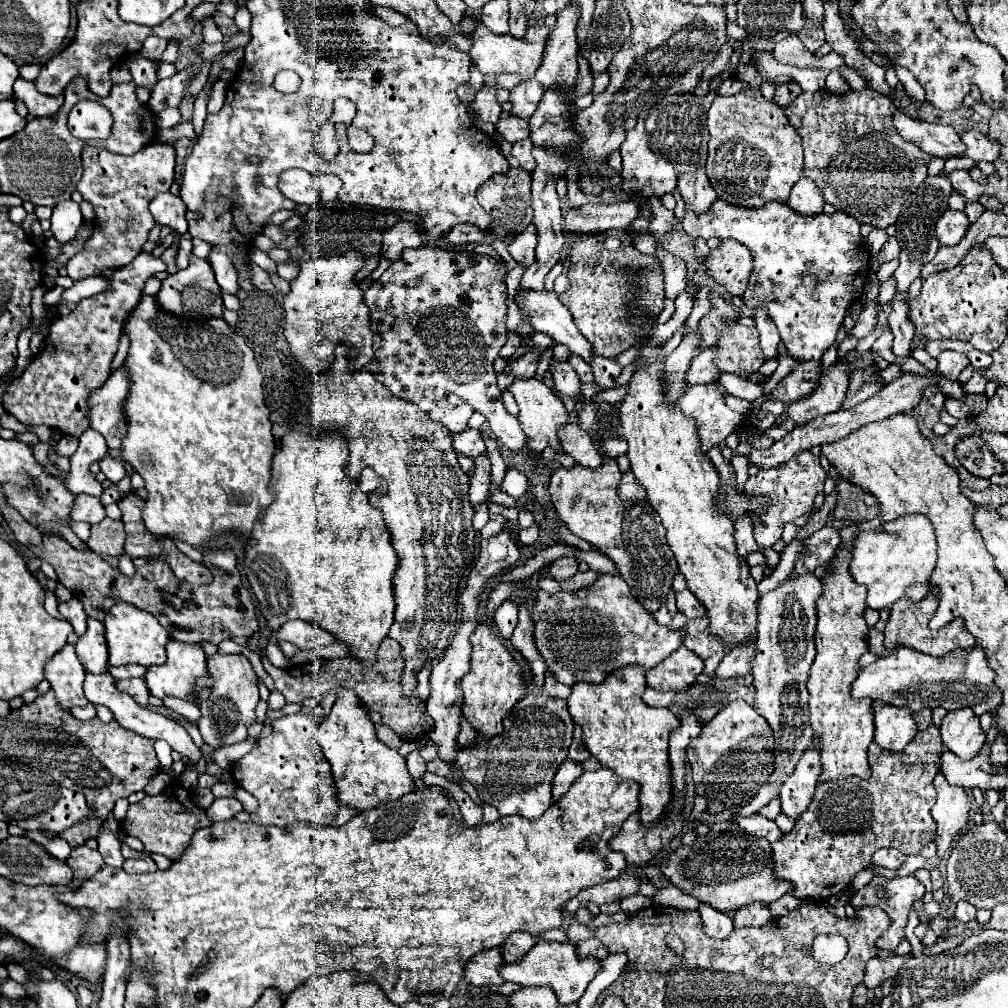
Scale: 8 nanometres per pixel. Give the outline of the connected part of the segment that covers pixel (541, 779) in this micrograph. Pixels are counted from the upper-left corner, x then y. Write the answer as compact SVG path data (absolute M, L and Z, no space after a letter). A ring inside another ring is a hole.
M527 694L505 718L501 734L469 748L459 748L455 764L461 768L463 778L477 788L479 798L495 806L501 816L519 814L535 820L553 804L551 780L559 764L567 760L573 728L575 722L569 714L567 700Z

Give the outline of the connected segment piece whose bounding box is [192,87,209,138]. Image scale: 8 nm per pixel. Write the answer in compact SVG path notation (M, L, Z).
M203 87L198 97L194 100L193 109L193 126L197 138L201 135L205 118L207 116L208 96L206 95L206 87Z

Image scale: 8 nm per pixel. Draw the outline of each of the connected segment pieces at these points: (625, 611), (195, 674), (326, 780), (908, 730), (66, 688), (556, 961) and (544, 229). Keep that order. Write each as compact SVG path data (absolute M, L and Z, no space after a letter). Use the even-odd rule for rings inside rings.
M603 574L593 586L575 594L559 592L549 596L539 590L533 620L537 648L545 658L547 670L569 686L577 680L601 682L609 672L625 664L639 664L649 670L675 652L685 640L683 628L671 630L669 626L661 626L653 614L633 598L627 582L611 574Z
M171 640L167 644L167 662L163 666L151 666L145 674L145 682L147 682L147 688L153 696L165 700L167 696L175 696L175 698L181 698L181 700L187 700L189 696L193 696L195 702L203 702L209 698L209 688L199 688L199 678L201 676L209 676L209 670L207 670L207 664L205 664L207 656L203 654L201 646L197 644L181 644L181 642L175 642Z
M307 712L281 716L273 722L271 734L257 740L255 748L233 764L231 776L235 784L259 802L257 812L251 814L253 822L285 828L297 820L309 820L321 826L329 826L335 820L341 804L337 800L331 764L313 742L315 726L315 718Z
M875 702L875 742L885 750L905 748L917 734L911 708Z
M65 644L45 666L45 678L51 682L51 688L57 694L57 700L63 708L81 706L85 708L89 700L83 694L85 668L81 666L75 644Z
M537 942L519 962L505 964L501 968L501 976L521 986L551 986L557 994L559 1004L571 1004L583 996L587 984L599 970L601 960L593 956L577 956L577 950L567 942Z
M533 148L533 158L537 162L535 170L531 172L533 176L533 186L531 186L531 192L533 192L533 210L535 210L535 218L533 218L533 224L537 228L537 234L539 234L539 244L537 244L537 256L535 256L535 264L531 264L523 278L521 278L521 284L519 288L523 290L543 290L543 278L545 274L559 262L559 254L561 254L561 246L563 246L563 226L561 226L561 204L559 204L559 198L557 198L557 192L555 192L555 184L557 184L557 178L561 174L565 174L569 162L557 154L551 154L551 152L545 152L543 148Z

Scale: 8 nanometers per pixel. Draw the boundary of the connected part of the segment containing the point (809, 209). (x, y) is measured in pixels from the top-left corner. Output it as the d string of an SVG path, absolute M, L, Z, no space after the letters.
M799 178L799 182L795 182L791 188L787 204L799 214L817 214L823 210L825 200L819 186L811 178Z

